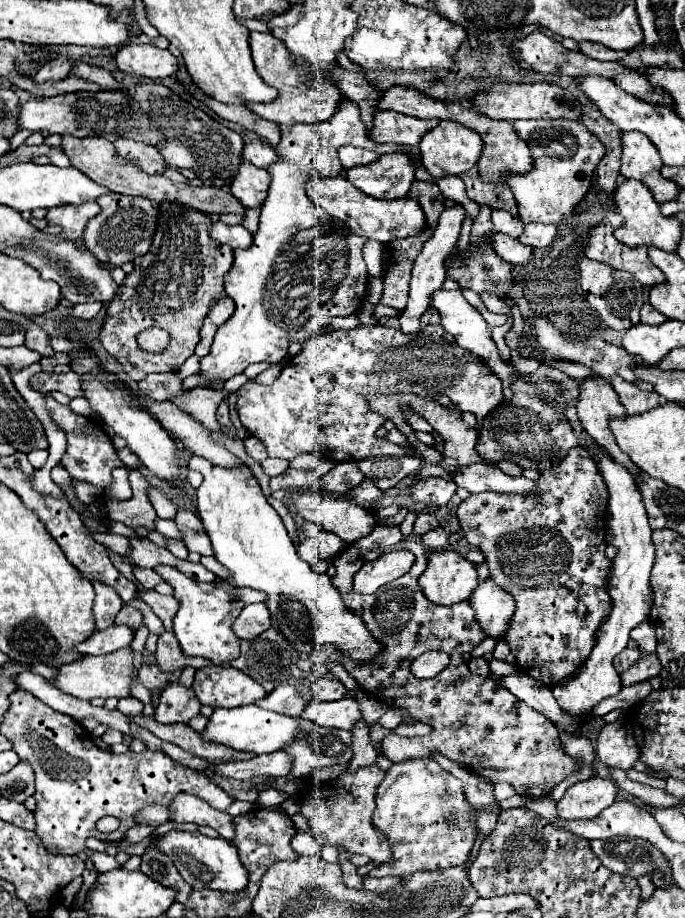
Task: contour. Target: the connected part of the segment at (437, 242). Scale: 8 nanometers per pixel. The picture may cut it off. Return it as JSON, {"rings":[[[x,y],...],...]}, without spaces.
{"rings":[[[454,204],[444,208],[444,212],[440,214],[438,226],[432,234],[432,238],[428,242],[424,242],[424,250],[418,254],[418,258],[414,260],[412,266],[412,280],[410,280],[410,298],[408,298],[408,306],[400,316],[400,330],[406,334],[414,334],[418,330],[422,330],[420,326],[420,316],[426,312],[426,308],[430,306],[430,298],[432,292],[438,290],[444,280],[446,280],[446,270],[448,270],[448,260],[454,256],[454,248],[458,244],[460,238],[460,228],[464,224],[466,218],[466,210],[462,204]]]}

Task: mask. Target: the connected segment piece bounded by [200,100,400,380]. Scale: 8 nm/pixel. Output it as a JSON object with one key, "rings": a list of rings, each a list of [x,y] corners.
{"rings":[[[344,100],[340,104],[340,110],[326,122],[320,124],[294,124],[294,126],[280,126],[282,140],[276,146],[278,154],[284,158],[268,168],[270,172],[270,188],[268,188],[268,198],[262,206],[260,214],[260,224],[258,232],[254,234],[254,242],[248,250],[236,250],[234,252],[234,264],[230,272],[224,276],[224,290],[226,296],[230,296],[236,304],[234,316],[218,328],[210,354],[200,360],[200,374],[210,376],[210,378],[220,378],[226,380],[234,374],[244,372],[248,364],[254,362],[268,362],[276,364],[280,362],[286,352],[288,344],[292,342],[306,342],[320,330],[324,330],[330,324],[330,318],[334,316],[350,316],[354,314],[362,302],[366,300],[366,288],[368,288],[368,272],[366,264],[362,260],[362,246],[364,238],[350,234],[346,226],[340,222],[334,222],[328,214],[322,210],[314,214],[314,208],[306,208],[312,214],[308,216],[310,220],[302,220],[302,206],[312,206],[310,196],[306,194],[306,182],[310,180],[308,176],[314,174],[330,174],[330,160],[336,160],[336,174],[344,172],[344,166],[338,162],[338,148],[350,144],[350,142],[363,142],[367,144],[367,149],[379,155],[394,153],[400,149],[397,144],[378,144],[366,133],[366,127],[360,120],[360,110],[354,102]]]}

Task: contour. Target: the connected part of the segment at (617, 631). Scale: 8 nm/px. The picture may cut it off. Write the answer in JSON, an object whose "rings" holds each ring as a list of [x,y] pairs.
{"rings":[[[602,448],[596,456],[598,460],[598,470],[602,474],[602,478],[608,484],[610,490],[610,498],[608,498],[608,524],[606,524],[606,542],[618,548],[618,554],[612,560],[612,572],[608,578],[608,594],[612,598],[612,612],[608,616],[608,620],[602,624],[602,628],[596,634],[596,646],[590,654],[590,662],[584,664],[584,670],[580,670],[578,674],[564,678],[562,682],[558,682],[552,692],[554,698],[558,700],[558,704],[570,712],[570,714],[586,714],[592,710],[592,706],[596,702],[600,702],[602,698],[614,696],[622,690],[622,680],[618,676],[618,672],[612,666],[612,660],[616,654],[620,654],[628,640],[630,640],[630,630],[634,626],[638,626],[640,622],[648,620],[650,616],[650,608],[652,608],[652,590],[650,590],[650,570],[654,566],[654,544],[652,544],[652,528],[648,524],[648,516],[638,492],[638,486],[634,482],[634,478],[630,476],[630,472],[626,472],[626,468],[622,468],[620,464],[616,464]]]}

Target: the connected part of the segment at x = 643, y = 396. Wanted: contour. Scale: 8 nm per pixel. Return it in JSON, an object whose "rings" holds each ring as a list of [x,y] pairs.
{"rings":[[[620,376],[610,378],[612,388],[620,396],[620,402],[626,408],[626,414],[644,414],[646,410],[660,406],[660,396],[656,392],[642,392],[632,382],[622,380]]]}

